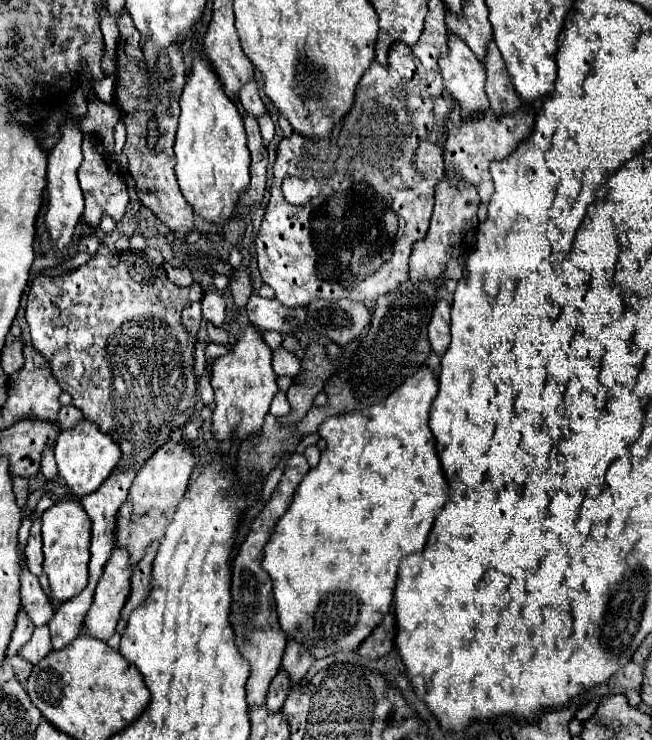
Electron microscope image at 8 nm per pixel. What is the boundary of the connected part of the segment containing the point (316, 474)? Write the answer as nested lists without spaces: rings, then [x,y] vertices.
[[[422,365],[414,371],[414,375],[404,379],[404,383],[400,383],[400,387],[396,387],[384,403],[366,407],[362,411],[352,411],[352,413],[346,413],[346,415],[326,419],[320,425],[320,431],[318,431],[320,437],[328,443],[326,451],[322,451],[320,463],[314,469],[310,469],[308,475],[302,479],[302,485],[296,489],[296,495],[292,499],[292,505],[278,519],[276,529],[272,531],[272,539],[264,547],[264,569],[272,577],[274,599],[276,599],[276,607],[278,607],[278,615],[280,615],[280,627],[284,627],[284,633],[288,637],[294,637],[298,643],[304,643],[304,647],[308,647],[308,651],[312,651],[312,655],[316,659],[328,657],[336,651],[354,651],[354,649],[358,649],[358,645],[384,619],[384,615],[392,607],[394,587],[396,587],[396,577],[398,577],[402,557],[422,551],[438,511],[448,501],[448,483],[446,483],[446,477],[444,477],[444,471],[442,471],[442,465],[440,465],[440,459],[438,459],[438,453],[436,453],[436,447],[434,447],[434,435],[428,427],[430,405],[436,399],[436,393],[438,393],[438,375],[428,365]]]

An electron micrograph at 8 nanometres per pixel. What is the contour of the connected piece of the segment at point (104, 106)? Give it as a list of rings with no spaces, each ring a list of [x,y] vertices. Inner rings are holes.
[[[90,97],[90,111],[84,119],[80,119],[80,127],[84,133],[98,135],[110,153],[114,153],[114,127],[120,121],[120,115],[112,109],[110,103],[100,101],[98,97]]]

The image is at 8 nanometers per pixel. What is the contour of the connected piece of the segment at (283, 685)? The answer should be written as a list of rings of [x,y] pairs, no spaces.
[[[280,669],[280,671],[276,673],[276,677],[272,679],[272,683],[270,683],[270,689],[268,689],[268,697],[266,697],[268,709],[270,709],[270,711],[280,709],[280,707],[284,705],[286,697],[288,697],[290,689],[292,689],[290,677],[288,677],[288,673],[284,673],[284,669]]]

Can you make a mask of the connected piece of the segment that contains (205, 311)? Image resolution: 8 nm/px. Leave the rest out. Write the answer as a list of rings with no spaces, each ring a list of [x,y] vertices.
[[[208,291],[202,297],[202,317],[210,323],[214,323],[216,327],[222,327],[226,321],[226,301],[220,293],[216,291]]]

